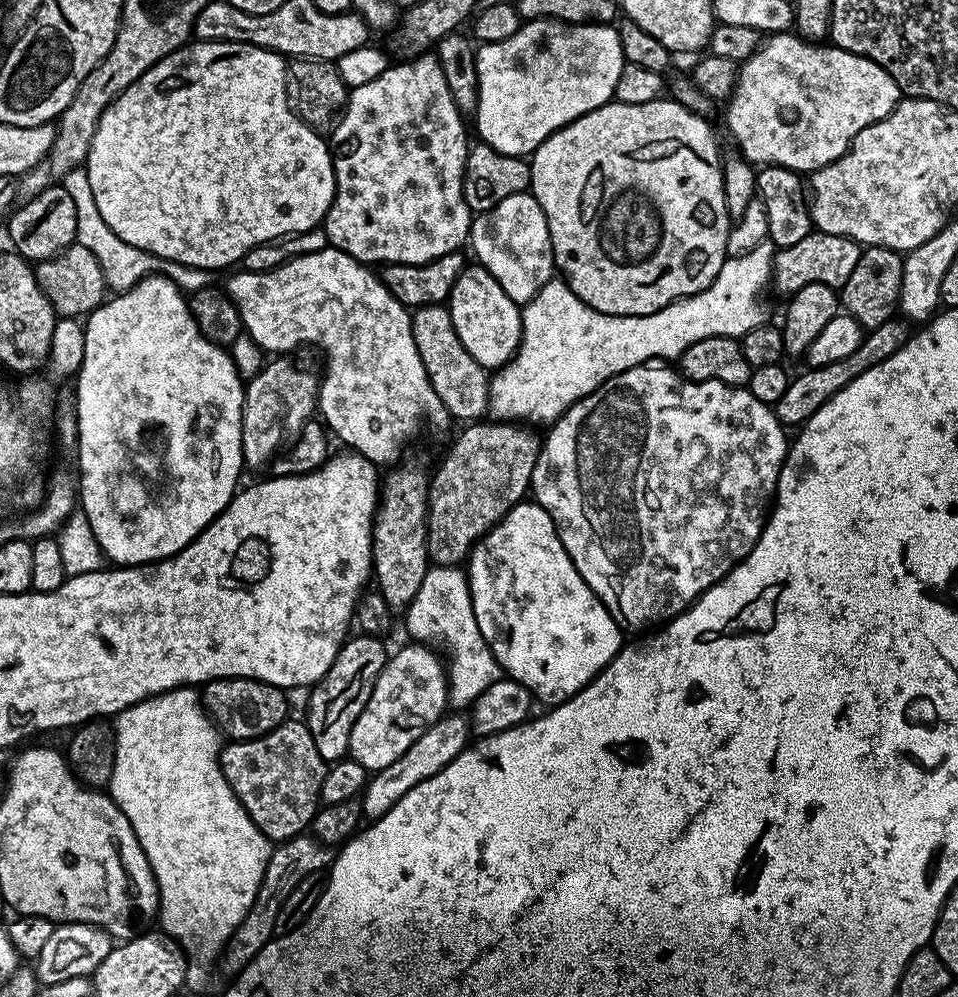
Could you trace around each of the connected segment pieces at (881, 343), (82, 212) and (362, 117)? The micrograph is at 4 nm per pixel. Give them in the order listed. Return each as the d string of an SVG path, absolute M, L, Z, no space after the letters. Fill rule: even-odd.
M900 318L882 322L880 328L873 328L865 335L864 341L858 346L858 350L854 350L854 354L850 354L850 358L838 358L838 362L830 362L830 366L808 368L801 376L793 375L786 386L786 394L782 394L782 398L778 398L778 402L774 406L780 423L785 426L791 426L791 424L803 426L823 404L830 402L830 398L834 398L834 394L838 394L838 390L850 386L850 382L854 382L854 378L858 378L858 374L866 374L866 370L886 362L886 358L890 358L890 354L894 354L903 344L906 344L910 335L910 329L907 326L909 327Z
M85 167L75 168L67 173L62 181L62 186L74 200L77 225L75 226L76 243L85 246L97 258L102 266L103 278L106 281L109 291L119 294L128 292L142 277L153 275L162 271L186 294L197 292L204 287L211 287L213 273L209 269L198 267L187 267L184 264L172 261L162 261L148 251L138 250L137 247L124 243L102 219L102 214L95 205L94 194L91 193L89 174Z
M425 54L414 60L393 63L374 82L366 82L366 86L351 89L344 111L330 132L330 151L332 165L336 175L336 198L324 215L322 227L328 236L331 247L350 254L362 264L383 266L385 264L425 264L431 260L442 258L446 254L463 249L472 231L474 214L464 201L464 167L468 157L470 139L464 133L465 117L457 110L454 98L450 94L450 86L446 82L446 74L442 74L442 66L435 55Z

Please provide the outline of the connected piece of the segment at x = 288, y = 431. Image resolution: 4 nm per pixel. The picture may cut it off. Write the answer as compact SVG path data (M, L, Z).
M292 358L269 359L260 372L247 381L242 406L242 454L249 469L267 469L317 411L320 376L288 359Z

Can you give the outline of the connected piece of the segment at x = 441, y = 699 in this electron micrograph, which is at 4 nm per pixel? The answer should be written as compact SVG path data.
M408 642L401 652L393 651L387 664L385 664L378 682L374 682L374 690L370 694L370 702L358 714L358 722L354 722L354 730L350 730L350 746L348 747L351 759L358 761L369 773L380 772L394 758L402 758L418 738L433 724L435 720L445 715L449 707L448 677L445 665L431 652L431 647L423 643Z

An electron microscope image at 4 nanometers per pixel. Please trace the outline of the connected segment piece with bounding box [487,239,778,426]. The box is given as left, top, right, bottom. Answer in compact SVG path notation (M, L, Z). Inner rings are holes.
M766 239L754 246L753 249L742 254L741 256L728 256L725 259L723 266L718 270L718 274L714 278L714 282L710 282L710 286L706 290L702 290L693 296L684 296L680 300L675 300L673 304L666 305L662 310L658 310L654 314L646 314L645 316L611 316L610 314L602 314L598 310L591 308L586 302L582 302L577 298L571 290L568 289L567 284L563 279L553 278L547 280L542 286L542 290L538 290L538 294L527 304L523 305L520 317L522 318L522 338L520 345L509 364L504 364L501 368L495 369L491 373L488 381L488 406L487 411L490 413L493 421L511 421L523 422L528 426L537 426L536 424L544 424L543 426L551 425L556 421L564 411L574 402L578 402L584 396L588 396L598 386L602 386L602 382L606 382L610 378L614 378L618 374L622 374L631 368L639 368L647 365L649 361L668 362L668 359L680 357L687 348L694 346L694 342L702 342L702 338L710 338L711 336L730 336L739 338L747 334L750 330L754 330L754 326L765 323L768 308L764 305L764 287L769 287L772 278L772 263L777 254L777 247L771 240Z

